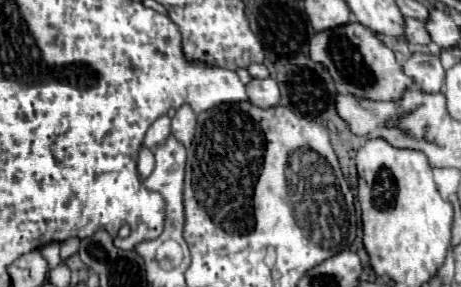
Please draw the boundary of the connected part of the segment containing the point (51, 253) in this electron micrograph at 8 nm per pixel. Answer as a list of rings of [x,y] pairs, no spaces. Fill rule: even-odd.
[[[51,242],[51,244],[47,244],[45,248],[41,248],[41,250],[45,250],[45,258],[49,260],[49,270],[52,270],[61,262],[61,258],[59,258],[59,244],[57,242]]]

